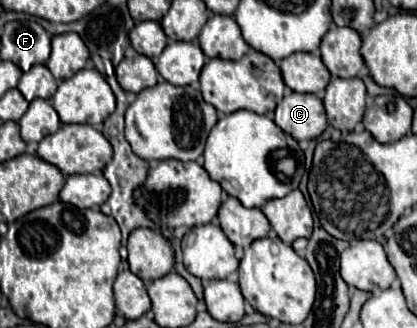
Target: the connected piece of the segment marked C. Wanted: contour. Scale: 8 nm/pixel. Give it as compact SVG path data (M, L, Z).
M287 89L283 101L275 109L275 123L293 139L309 141L323 133L327 119L317 95Z

